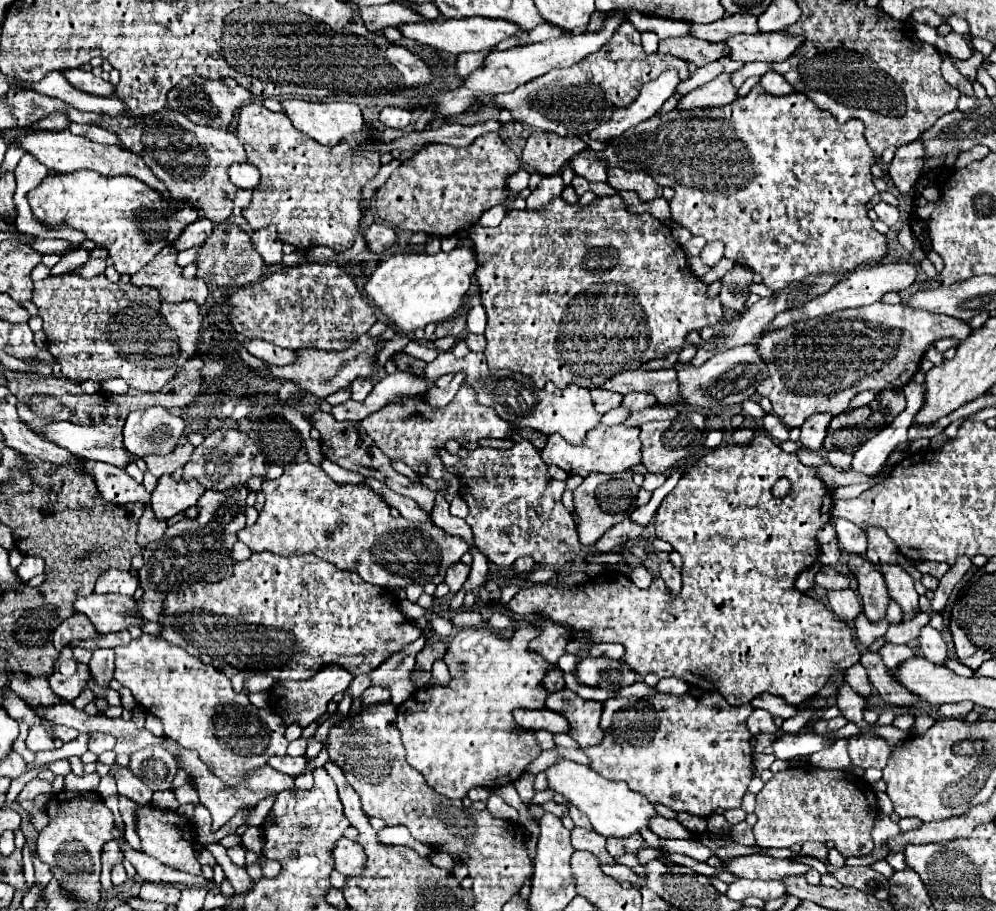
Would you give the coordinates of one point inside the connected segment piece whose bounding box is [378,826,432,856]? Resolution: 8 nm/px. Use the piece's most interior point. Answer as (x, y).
(397, 834)

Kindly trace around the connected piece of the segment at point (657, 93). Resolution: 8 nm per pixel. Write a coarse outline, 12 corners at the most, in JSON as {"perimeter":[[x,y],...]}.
{"perimeter":[[678,70],[642,86],[636,102],[616,110],[590,138],[610,142],[648,120],[676,92]]}

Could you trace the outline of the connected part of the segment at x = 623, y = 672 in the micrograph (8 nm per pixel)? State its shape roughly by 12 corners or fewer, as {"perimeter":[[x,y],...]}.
{"perimeter":[[618,660],[578,662],[580,684],[618,690],[642,678]]}

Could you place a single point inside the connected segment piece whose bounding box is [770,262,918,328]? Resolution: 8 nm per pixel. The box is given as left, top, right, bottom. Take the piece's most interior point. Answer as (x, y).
(863, 286)

